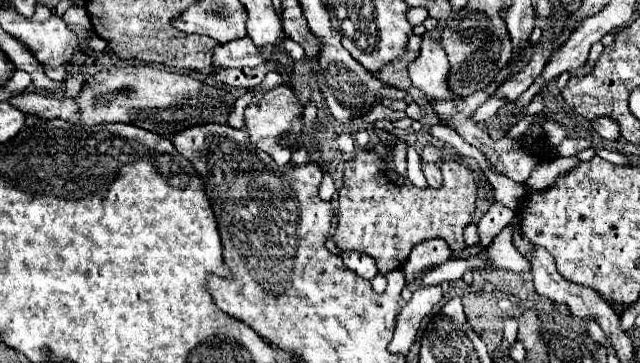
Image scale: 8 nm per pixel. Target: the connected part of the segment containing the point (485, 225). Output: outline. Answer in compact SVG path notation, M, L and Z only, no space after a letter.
M493 202L489 212L479 220L479 234L481 234L481 246L487 248L493 238L505 228L511 224L511 218L513 218L513 212L509 212L509 208L503 208L499 202Z

